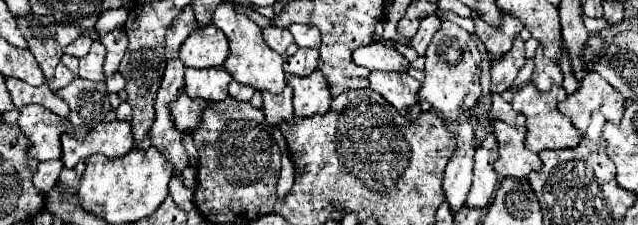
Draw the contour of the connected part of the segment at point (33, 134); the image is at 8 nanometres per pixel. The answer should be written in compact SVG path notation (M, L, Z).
M43 106L21 108L19 128L31 142L31 156L37 160L57 160L61 154L61 134L87 134L89 128L73 126L67 118L45 110Z

